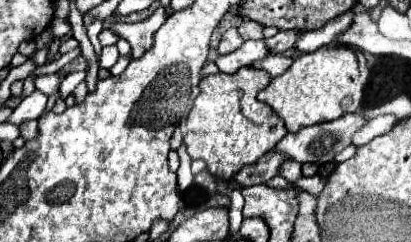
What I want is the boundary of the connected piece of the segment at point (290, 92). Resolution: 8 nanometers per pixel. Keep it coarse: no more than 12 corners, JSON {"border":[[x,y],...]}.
{"border":[[360,50],[300,54],[258,92],[288,132],[358,112]]}

